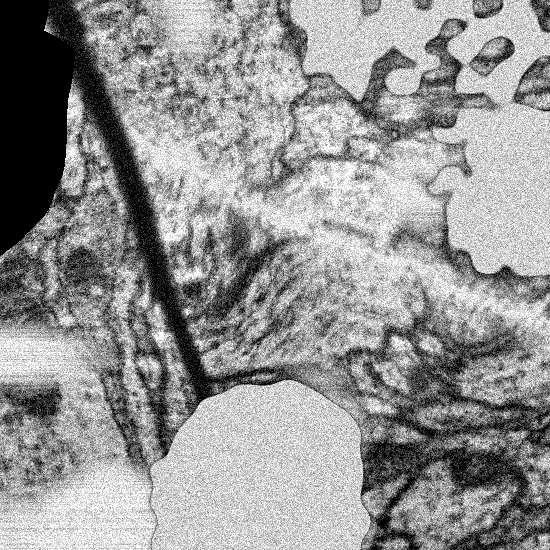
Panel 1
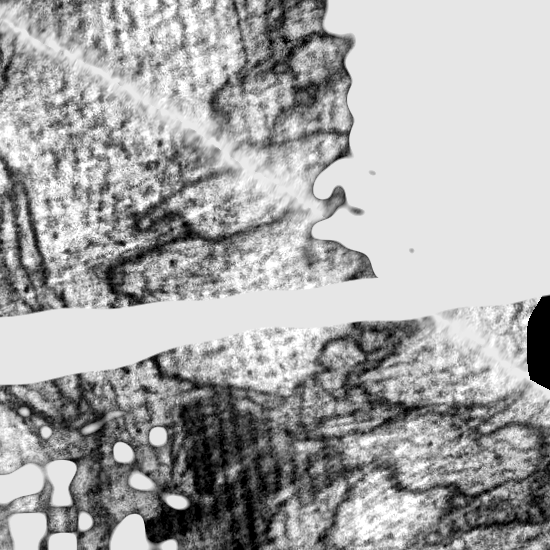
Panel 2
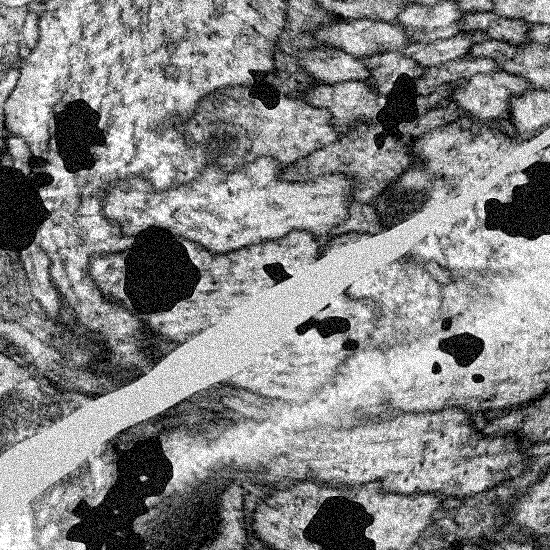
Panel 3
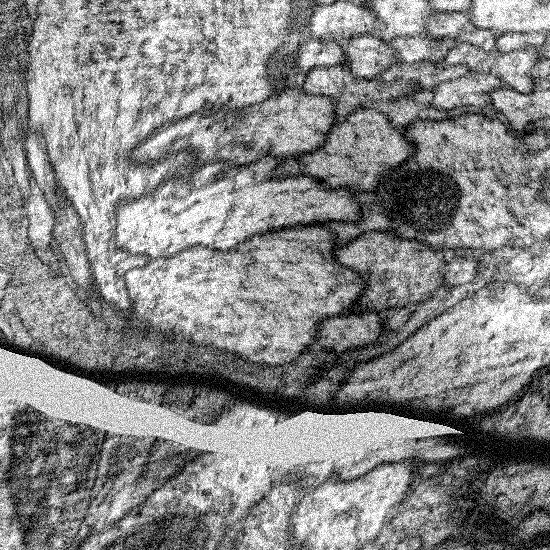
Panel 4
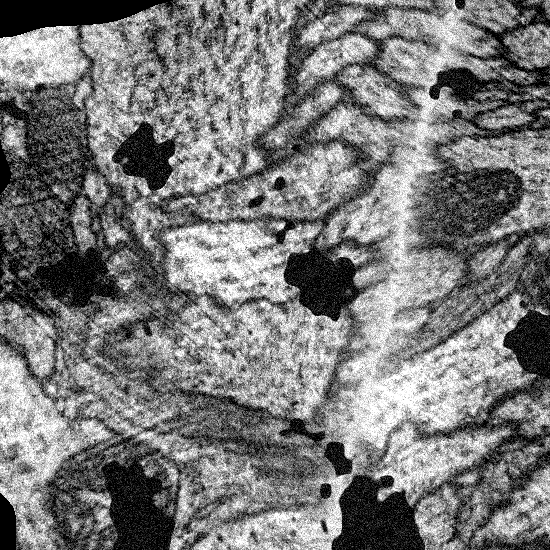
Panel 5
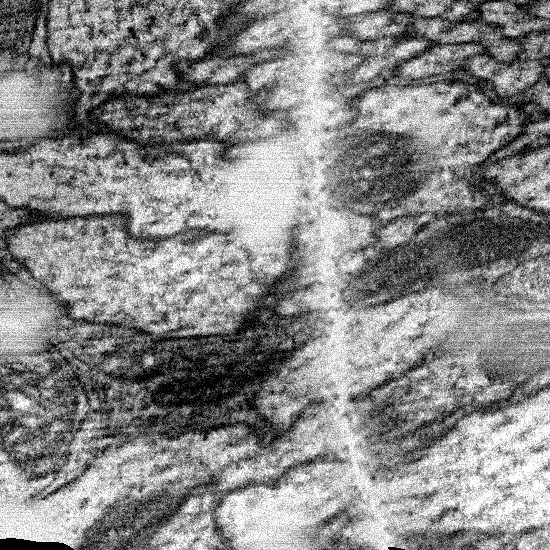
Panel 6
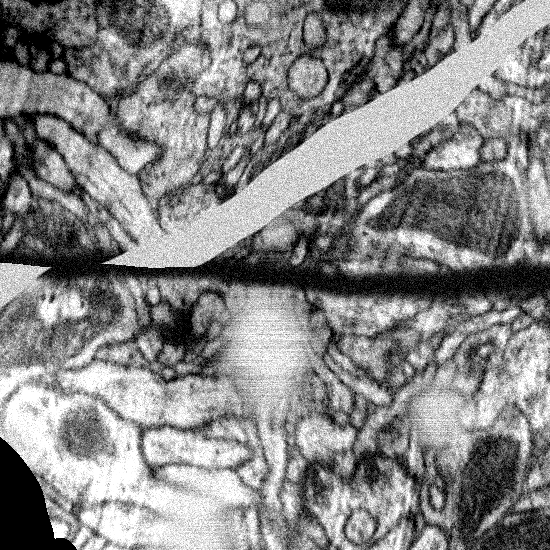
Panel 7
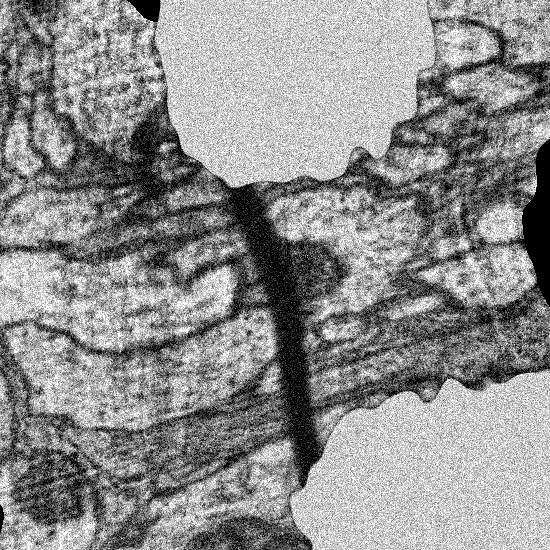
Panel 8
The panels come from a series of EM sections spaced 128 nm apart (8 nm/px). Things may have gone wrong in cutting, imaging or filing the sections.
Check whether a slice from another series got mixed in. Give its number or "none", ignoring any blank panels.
7

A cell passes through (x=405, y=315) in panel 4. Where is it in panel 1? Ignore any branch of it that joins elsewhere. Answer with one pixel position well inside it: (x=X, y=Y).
(x=427, y=343)

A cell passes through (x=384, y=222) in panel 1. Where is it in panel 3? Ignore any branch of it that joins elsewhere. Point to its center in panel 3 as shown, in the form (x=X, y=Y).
(x=223, y=214)

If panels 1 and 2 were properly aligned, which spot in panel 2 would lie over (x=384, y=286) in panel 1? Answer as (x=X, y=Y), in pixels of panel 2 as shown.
(x=338, y=268)

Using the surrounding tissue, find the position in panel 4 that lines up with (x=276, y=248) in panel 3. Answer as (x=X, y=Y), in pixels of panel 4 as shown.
(x=298, y=239)

